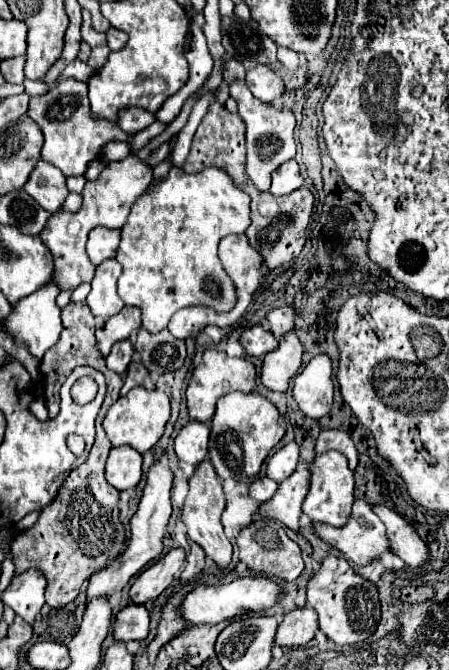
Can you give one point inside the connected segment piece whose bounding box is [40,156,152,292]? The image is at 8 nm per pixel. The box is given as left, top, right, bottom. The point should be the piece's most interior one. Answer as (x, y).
(107, 200)

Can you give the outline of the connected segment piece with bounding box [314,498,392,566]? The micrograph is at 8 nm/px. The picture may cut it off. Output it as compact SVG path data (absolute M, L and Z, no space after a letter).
M358 498L352 506L352 516L348 520L346 526L342 528L332 528L328 524L314 524L316 528L316 534L328 542L330 546L338 548L348 560L352 560L356 566L366 566L374 560L378 560L384 552L392 552L390 548L390 542L386 538L386 530L384 530L384 524L382 520L372 512L372 504L366 500L366 498Z

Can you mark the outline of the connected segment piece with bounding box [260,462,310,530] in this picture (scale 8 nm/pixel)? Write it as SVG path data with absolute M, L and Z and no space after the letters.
M302 462L294 470L294 474L280 484L278 492L260 506L260 514L264 518L278 520L292 530L298 530L298 518L302 514L300 506L304 502L308 488L310 488L310 464Z

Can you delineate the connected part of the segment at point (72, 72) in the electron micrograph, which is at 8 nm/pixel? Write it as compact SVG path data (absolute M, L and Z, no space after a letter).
M78 58L74 60L74 62L70 62L66 68L64 68L64 72L58 76L58 80L54 82L54 84L58 84L60 80L66 80L66 78L74 78L74 80L80 80L80 82L86 82L90 76L92 76L94 72L88 68L88 64L84 64L84 62L80 62Z

